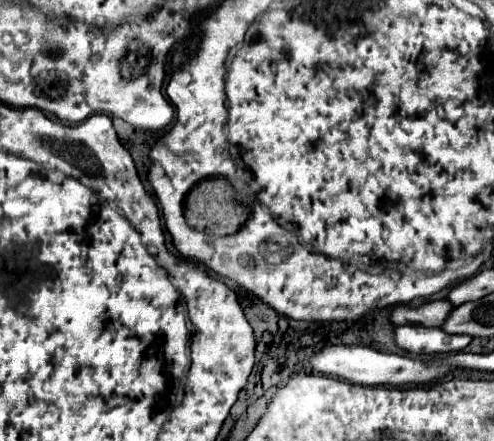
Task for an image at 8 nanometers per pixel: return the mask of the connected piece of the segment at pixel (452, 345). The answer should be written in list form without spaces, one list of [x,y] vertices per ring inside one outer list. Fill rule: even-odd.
[[[415,325],[395,327],[395,343],[419,355],[437,355],[437,353],[457,353],[463,351],[473,337],[469,335],[449,335],[443,329],[427,329]]]

